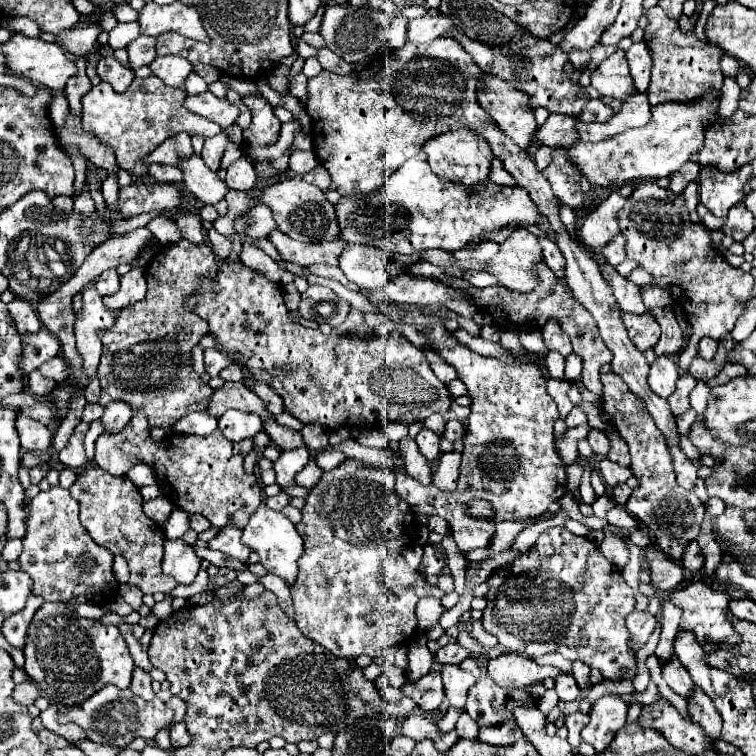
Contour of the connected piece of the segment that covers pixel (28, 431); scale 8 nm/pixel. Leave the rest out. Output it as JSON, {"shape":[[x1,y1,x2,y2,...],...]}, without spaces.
{"shape":[[17,417,15,429,23,451,47,451,51,447,51,431,47,425,29,417]]}

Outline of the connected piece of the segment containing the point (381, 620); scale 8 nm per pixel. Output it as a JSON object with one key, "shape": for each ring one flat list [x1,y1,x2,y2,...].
{"shape":[[345,459,339,467,325,471,319,483,309,489,301,515,297,531,305,541,305,555,299,559,299,581,291,587,299,631,337,657,369,655,375,659,381,657,385,649,411,639,417,631,417,601,423,595,443,597,443,591,429,585,423,573,411,569,401,551,399,555,389,555,387,547,397,539,397,529,401,529,397,525,411,523,411,533,415,525,411,507,395,495,395,475,391,475,391,471,383,471,383,467]]}

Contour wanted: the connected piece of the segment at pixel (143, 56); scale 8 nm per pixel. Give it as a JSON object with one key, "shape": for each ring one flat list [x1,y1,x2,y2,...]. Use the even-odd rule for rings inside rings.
{"shape":[[139,35,129,47,127,47,127,53,129,53,129,65,133,71,145,67,145,65,151,65,151,61,157,57,155,55,155,37,145,37,145,35]]}

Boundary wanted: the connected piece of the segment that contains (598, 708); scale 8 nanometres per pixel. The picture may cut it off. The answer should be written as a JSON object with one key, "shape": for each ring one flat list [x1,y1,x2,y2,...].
{"shape":[[603,695,591,705,589,723,583,727,581,737,585,743,593,745,595,751,605,751,615,737,615,733,625,725,627,703,615,695]]}

